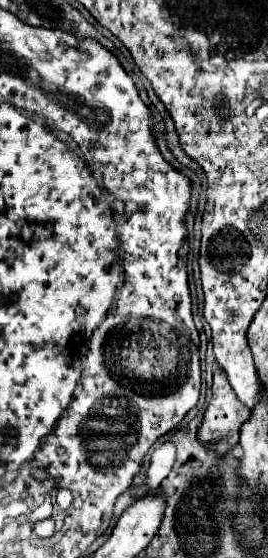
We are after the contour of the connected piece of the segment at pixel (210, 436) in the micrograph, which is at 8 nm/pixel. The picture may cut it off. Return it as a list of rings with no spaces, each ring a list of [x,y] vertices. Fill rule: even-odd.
[[[217,367],[213,373],[211,393],[211,401],[199,427],[199,439],[215,443],[219,453],[227,453],[227,449],[239,441],[239,427],[249,419],[251,409],[237,399],[229,385],[227,373],[221,371],[221,367]]]

